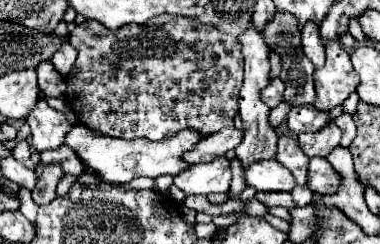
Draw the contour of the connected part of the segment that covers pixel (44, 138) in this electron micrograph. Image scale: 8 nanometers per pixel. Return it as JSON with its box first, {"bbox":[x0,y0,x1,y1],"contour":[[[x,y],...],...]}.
{"bbox":[26,99,70,151],"contour":[[[44,99],[36,103],[34,111],[26,117],[26,123],[32,129],[32,145],[38,151],[62,147],[70,131],[66,117],[60,111],[52,109]]]}

